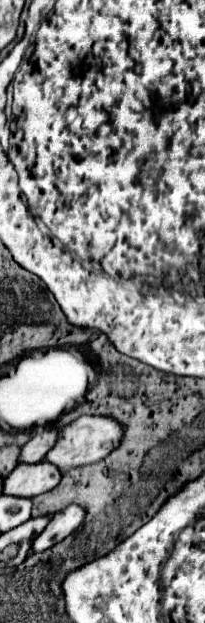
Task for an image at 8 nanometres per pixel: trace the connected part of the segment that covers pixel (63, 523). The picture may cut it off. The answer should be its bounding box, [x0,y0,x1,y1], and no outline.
[32,503,86,553]

